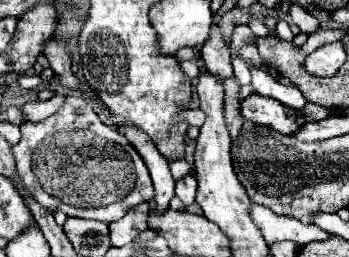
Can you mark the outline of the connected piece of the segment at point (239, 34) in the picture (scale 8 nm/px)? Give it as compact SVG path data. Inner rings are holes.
M236 23L232 25L232 35L228 37L228 51L230 55L242 57L248 67L260 67L262 57L254 45L254 33L246 23Z

